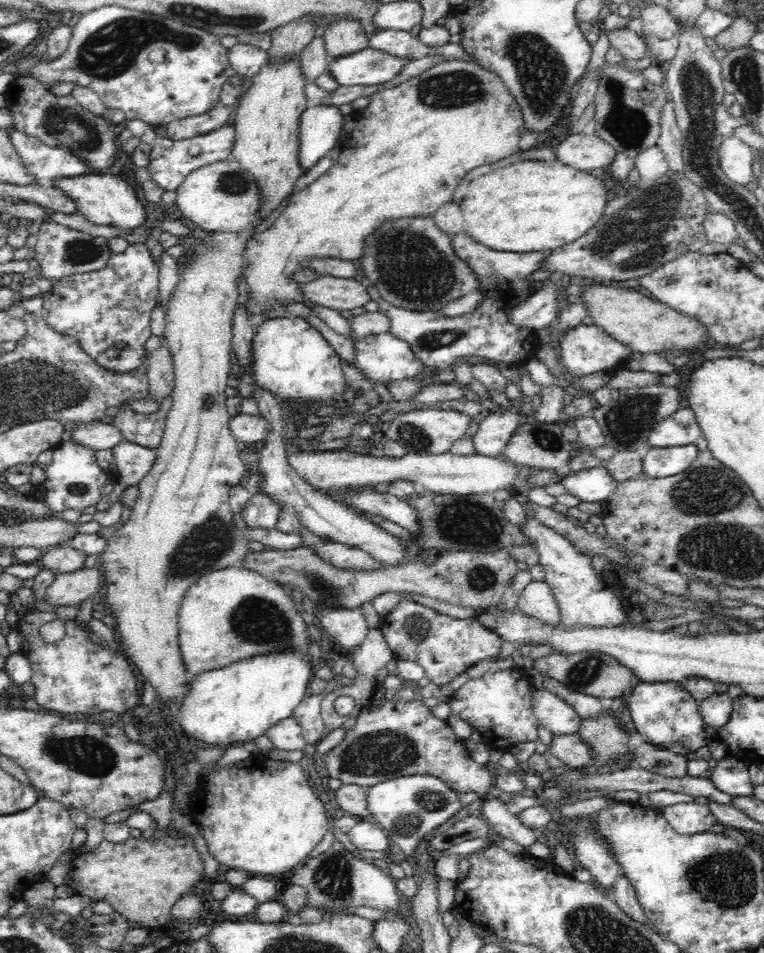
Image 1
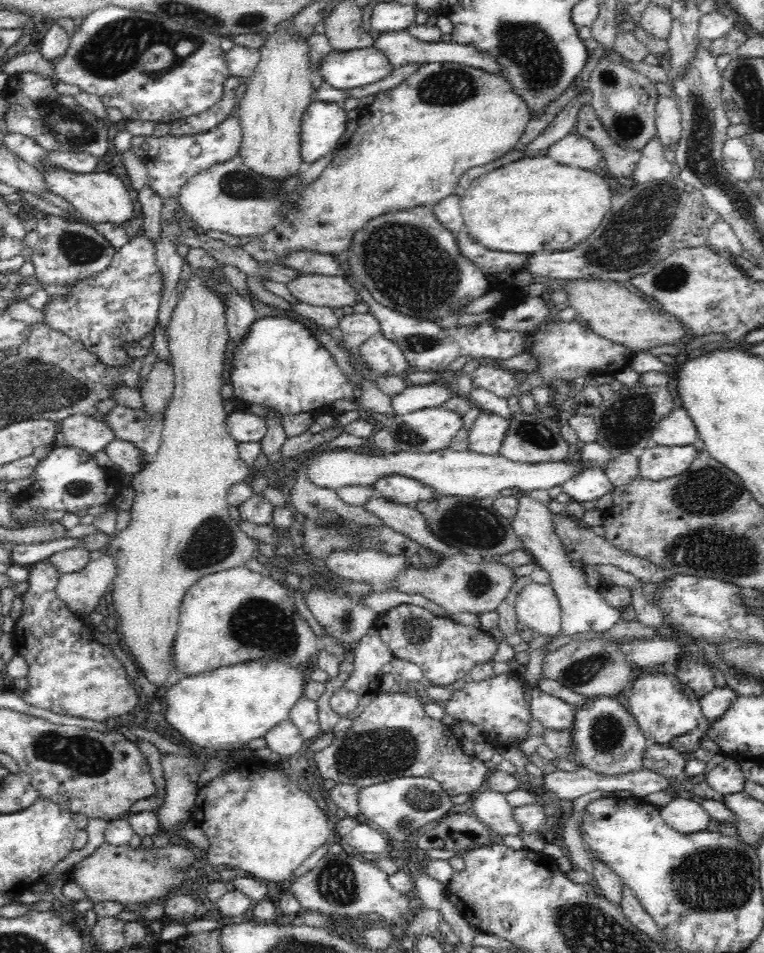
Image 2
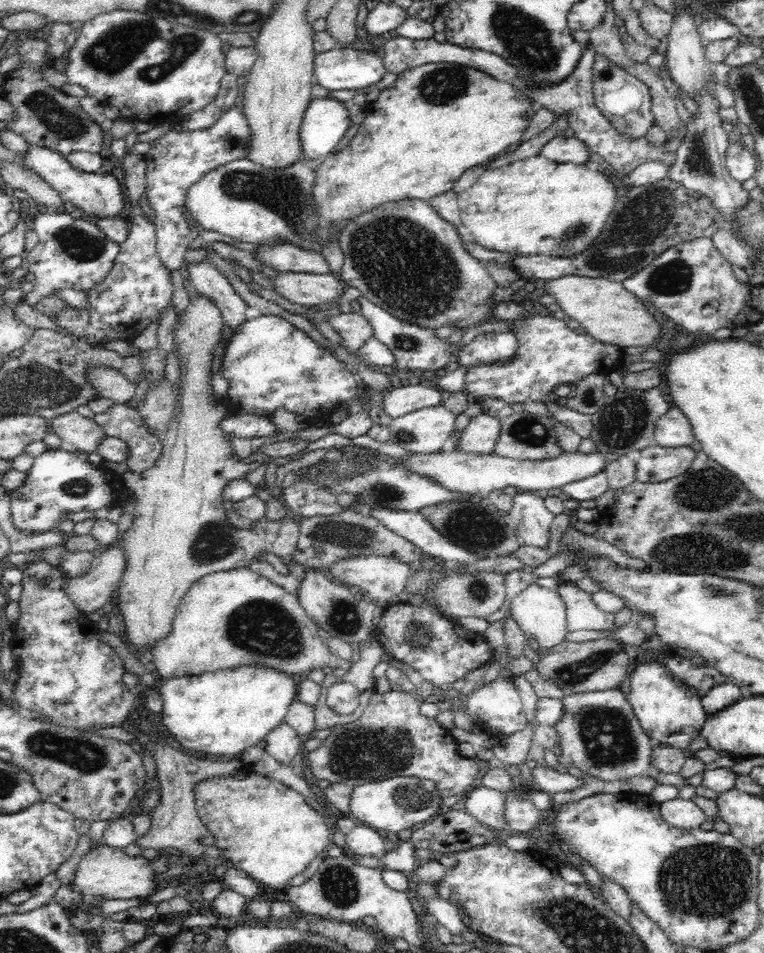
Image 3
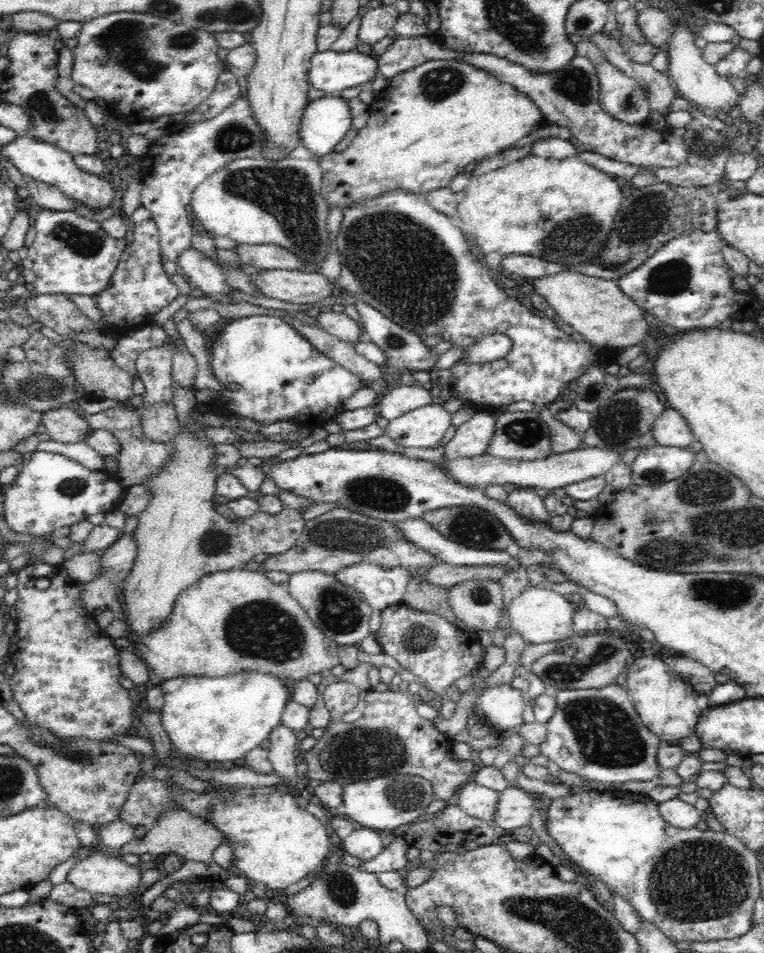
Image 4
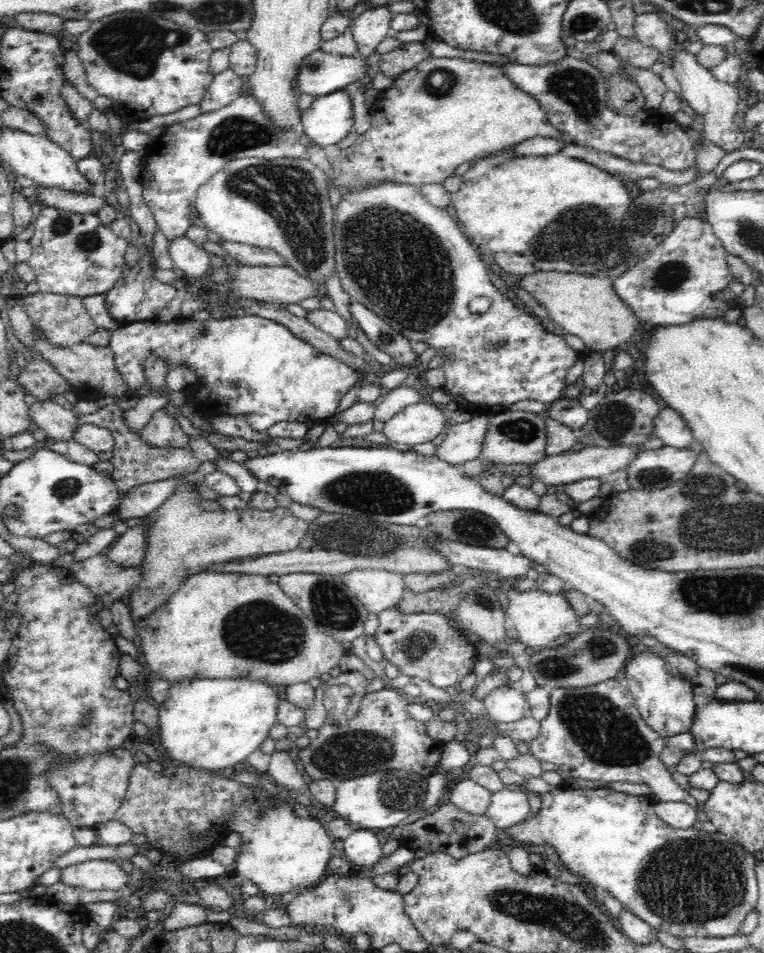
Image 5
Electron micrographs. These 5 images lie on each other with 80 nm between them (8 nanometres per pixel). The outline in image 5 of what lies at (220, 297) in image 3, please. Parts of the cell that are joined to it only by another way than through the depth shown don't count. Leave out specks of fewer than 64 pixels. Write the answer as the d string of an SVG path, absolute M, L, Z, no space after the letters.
M184 235L183 239L169 242L169 252L174 267L201 282L205 283L209 277L209 270L214 269L209 265L211 263L208 252L192 243L187 235Z

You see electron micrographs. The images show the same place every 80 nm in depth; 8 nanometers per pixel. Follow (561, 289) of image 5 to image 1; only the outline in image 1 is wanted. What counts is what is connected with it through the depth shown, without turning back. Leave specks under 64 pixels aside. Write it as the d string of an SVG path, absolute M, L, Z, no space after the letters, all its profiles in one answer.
M617 283L585 286L581 302L588 309L596 327L604 329L614 340L624 343L632 352L660 353L660 350L692 350L704 348L708 342L708 326L688 317L656 299L646 298L638 291L621 288Z

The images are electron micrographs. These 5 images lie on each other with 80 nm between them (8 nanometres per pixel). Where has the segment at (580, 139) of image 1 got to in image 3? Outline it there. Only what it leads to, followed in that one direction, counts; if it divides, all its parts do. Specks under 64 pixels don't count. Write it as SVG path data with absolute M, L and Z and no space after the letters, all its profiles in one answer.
M558 136L543 146L540 154L556 162L572 162L585 165L591 155L584 141L572 137Z

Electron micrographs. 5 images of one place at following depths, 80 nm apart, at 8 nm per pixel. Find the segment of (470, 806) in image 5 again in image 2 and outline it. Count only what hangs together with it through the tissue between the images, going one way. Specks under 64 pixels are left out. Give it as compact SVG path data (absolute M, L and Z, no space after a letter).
M485 787L474 794L472 799L472 812L486 826L498 832L502 836L520 835L523 829L513 816L513 808L508 804L505 795Z

